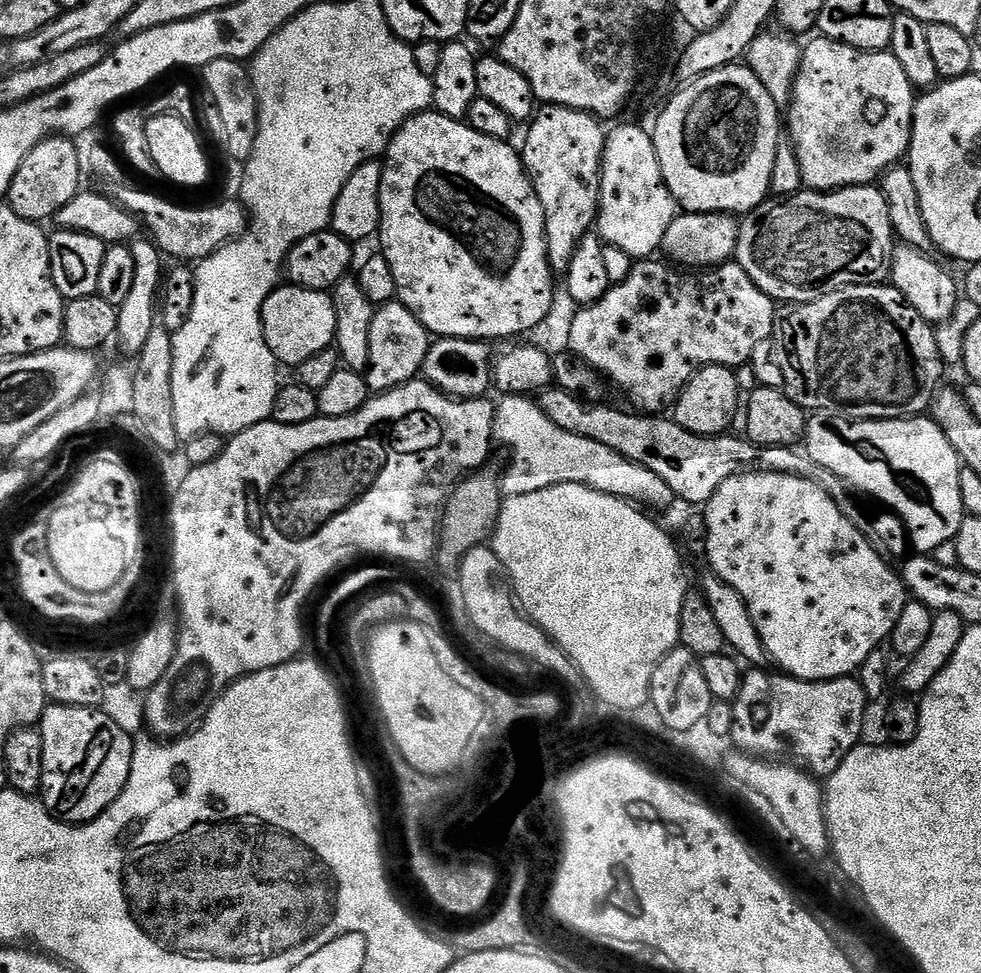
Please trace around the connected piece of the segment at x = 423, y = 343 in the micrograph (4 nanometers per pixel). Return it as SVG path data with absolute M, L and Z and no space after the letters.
M399 302L381 304L376 308L374 322L370 322L370 358L366 369L369 393L388 392L403 384L417 379L421 375L430 333L418 322L418 318L409 308Z

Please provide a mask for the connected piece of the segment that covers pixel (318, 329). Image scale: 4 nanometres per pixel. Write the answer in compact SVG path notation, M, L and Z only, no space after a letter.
M278 286L262 306L264 337L281 365L298 366L306 358L333 347L336 339L334 302L328 292L315 292L299 286Z

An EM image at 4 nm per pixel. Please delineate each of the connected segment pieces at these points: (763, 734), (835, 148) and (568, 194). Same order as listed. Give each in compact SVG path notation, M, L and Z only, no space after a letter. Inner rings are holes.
M760 666L748 671L741 675L740 689L735 700L731 701L734 726L730 740L740 747L737 749L741 753L773 762L791 762L817 778L827 778L834 770L838 770L846 754L850 754L850 750L861 743L864 715L870 708L870 702L859 679L840 676L836 680L798 680L794 676L777 674L775 671L764 672L768 670Z
M815 39L808 45L806 43L803 45L800 65L796 71L796 81L792 84L790 103L786 108L786 136L792 147L796 149L796 161L800 167L800 177L804 179L804 188L813 192L835 192L837 188L871 185L873 182L879 181L889 168L901 163L907 157L908 147L912 141L912 111L916 108L917 93L913 89L910 78L906 78L906 70L902 70L898 58L894 58L891 51L863 52L837 40Z
M557 104L541 107L527 128L522 159L538 194L538 202L542 202L548 266L553 273L564 274L580 239L593 231L600 211L600 161L604 154L606 128L589 112Z

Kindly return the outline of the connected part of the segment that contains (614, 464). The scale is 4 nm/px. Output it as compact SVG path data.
M517 394L504 396L501 401L496 404L494 436L512 451L512 461L502 472L505 497L534 494L555 484L581 484L617 496L619 500L635 502L648 510L674 504L670 486L666 486L658 474L646 470L646 466L638 466L638 462L630 462L622 454L610 450L610 446L602 446L602 442L590 442L590 438L578 438L578 434L554 426L535 399Z

